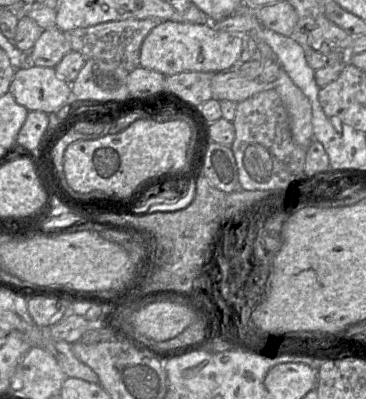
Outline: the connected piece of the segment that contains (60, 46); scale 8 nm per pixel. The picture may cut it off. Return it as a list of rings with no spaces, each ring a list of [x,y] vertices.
[[[56,27],[43,30],[29,52],[30,63],[38,67],[54,68],[71,46],[63,32]]]

